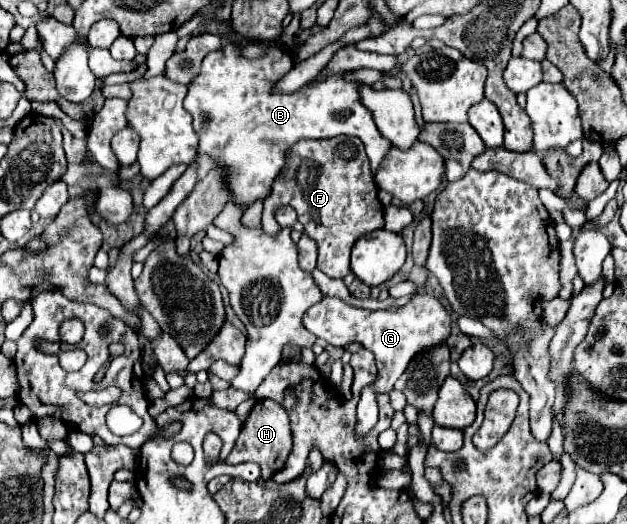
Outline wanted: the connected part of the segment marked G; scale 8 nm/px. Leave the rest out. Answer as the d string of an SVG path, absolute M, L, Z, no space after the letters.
M416 294L404 308L398 312L386 312L386 310L364 310L346 304L344 300L336 296L324 296L318 304L314 304L304 314L304 326L318 338L326 340L332 346L346 346L350 342L360 342L364 348L368 348L376 356L378 376L372 388L366 388L362 392L362 398L358 402L356 410L356 426L354 432L358 438L366 436L374 424L378 422L378 408L376 408L376 392L390 392L394 388L394 382L398 376L406 370L408 362L418 354L420 350L426 350L434 344L440 344L450 334L450 316L446 308L432 296L420 296Z

